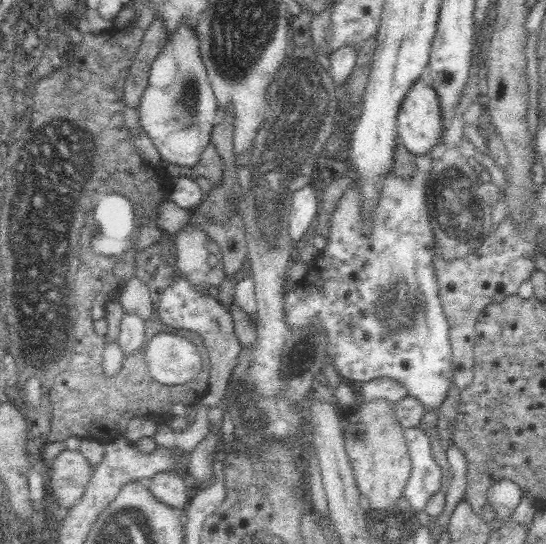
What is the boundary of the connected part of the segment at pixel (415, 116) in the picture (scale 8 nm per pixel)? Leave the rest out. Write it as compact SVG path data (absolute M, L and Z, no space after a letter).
M418 78L407 91L397 115L400 141L414 156L431 155L434 148L441 142L444 133L444 119L441 115L439 97L433 86L428 86Z

